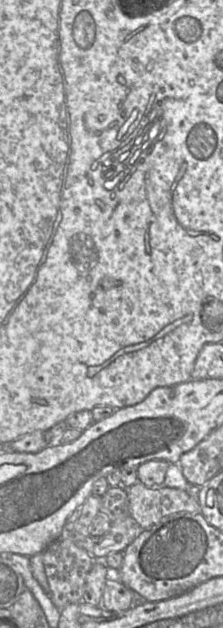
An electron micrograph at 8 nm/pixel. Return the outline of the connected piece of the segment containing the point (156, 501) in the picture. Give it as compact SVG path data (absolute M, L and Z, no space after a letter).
M140 482L127 489L131 516L141 529L149 529L162 518L178 513L196 513L200 505L194 495L169 487L147 487Z

